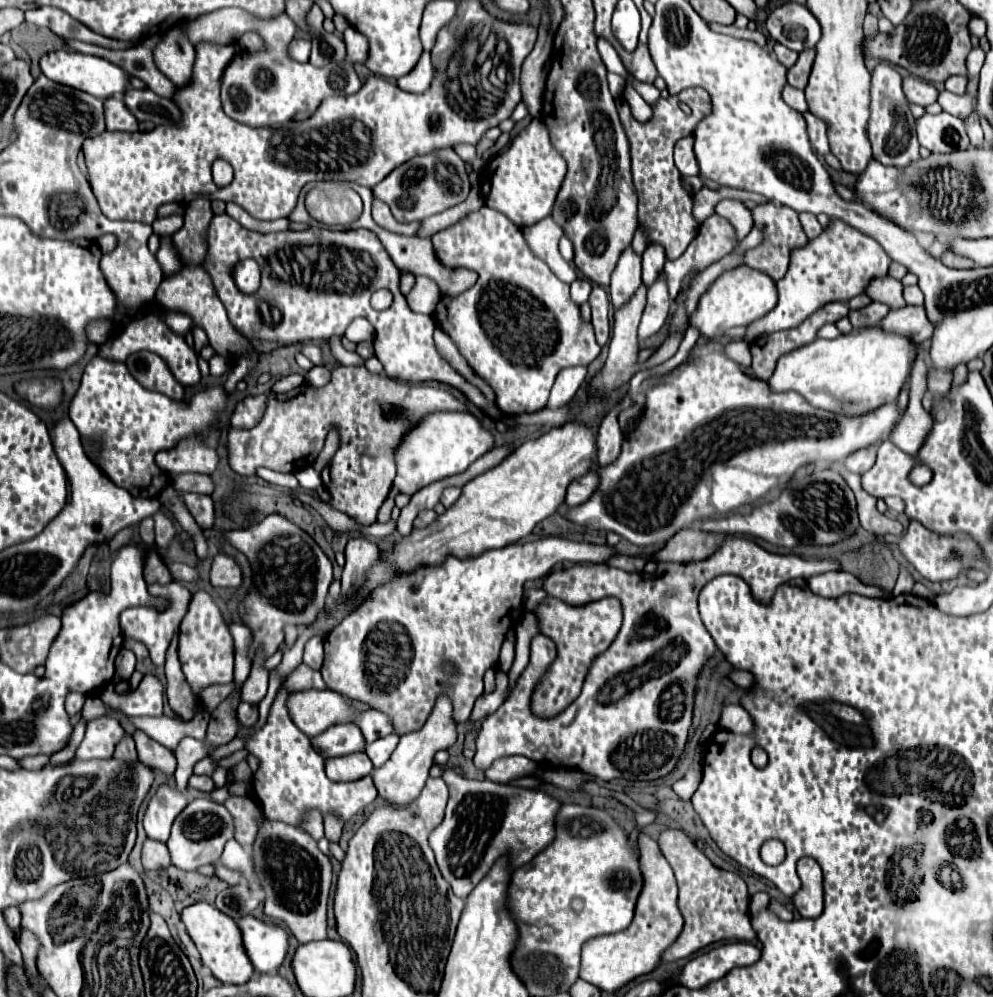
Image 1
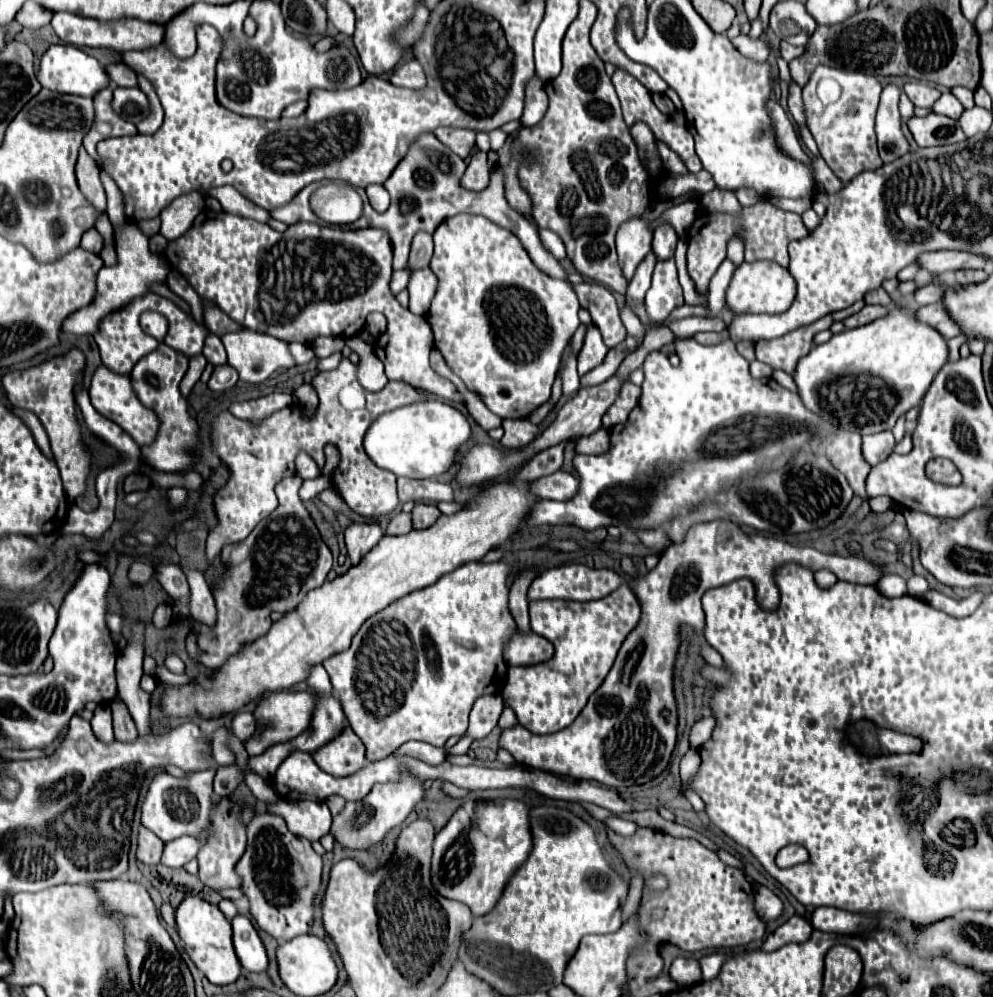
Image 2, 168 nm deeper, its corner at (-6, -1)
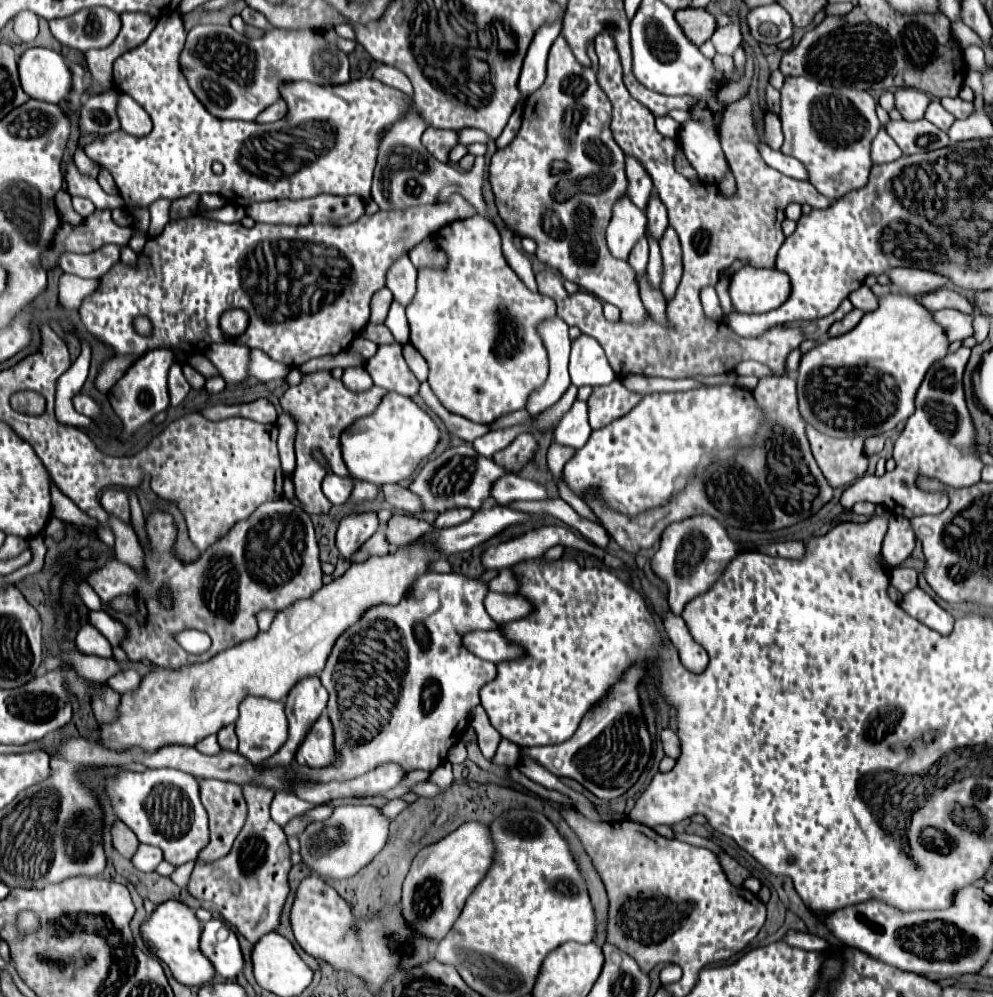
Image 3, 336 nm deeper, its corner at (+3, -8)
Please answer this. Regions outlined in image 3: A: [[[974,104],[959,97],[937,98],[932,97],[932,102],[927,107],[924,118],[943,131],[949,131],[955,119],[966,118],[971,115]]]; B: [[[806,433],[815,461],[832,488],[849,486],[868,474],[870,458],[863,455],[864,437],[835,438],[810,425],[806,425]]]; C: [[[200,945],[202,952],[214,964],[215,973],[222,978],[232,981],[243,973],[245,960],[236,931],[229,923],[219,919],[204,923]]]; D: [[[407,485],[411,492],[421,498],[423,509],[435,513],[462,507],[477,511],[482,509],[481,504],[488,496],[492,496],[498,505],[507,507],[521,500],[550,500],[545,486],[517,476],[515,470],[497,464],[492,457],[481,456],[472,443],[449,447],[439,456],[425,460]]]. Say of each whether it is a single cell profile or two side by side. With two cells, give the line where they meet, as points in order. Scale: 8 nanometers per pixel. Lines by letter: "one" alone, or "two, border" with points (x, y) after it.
A: two, border (940, 99), (940, 103), (956, 118)
B: one
C: one
D: two, border (515, 473), (504, 475), (490, 489), (490, 495)

